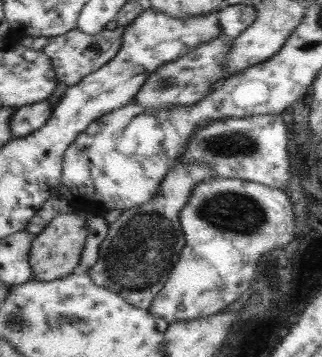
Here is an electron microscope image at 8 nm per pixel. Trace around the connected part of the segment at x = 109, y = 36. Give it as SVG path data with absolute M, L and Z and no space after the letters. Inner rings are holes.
M120 25L108 26L97 34L87 34L77 27L56 37L22 37L19 43L26 49L42 52L52 65L57 80L68 86L76 85L84 77L91 75L93 71L101 69L108 61L111 61L122 46L124 27Z

